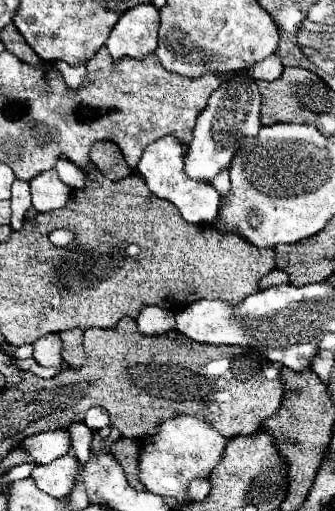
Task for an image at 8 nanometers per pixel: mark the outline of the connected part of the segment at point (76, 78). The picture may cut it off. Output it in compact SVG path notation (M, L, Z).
M54 60L54 62L50 62L50 64L56 66L56 70L58 70L58 72L62 74L62 78L64 78L66 86L72 88L72 90L78 90L80 86L84 86L84 84L88 82L88 74L86 74L86 64L84 64L84 62L82 62L82 64L76 64L76 66L70 66L70 64L66 64L64 60Z

